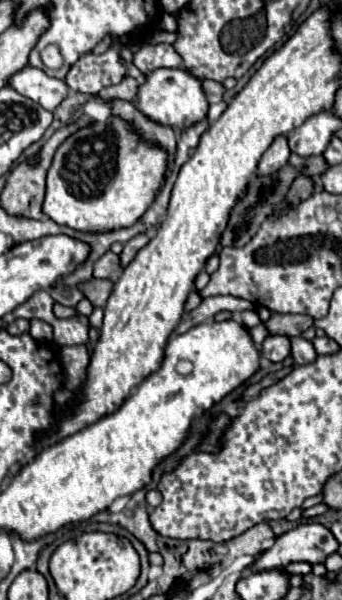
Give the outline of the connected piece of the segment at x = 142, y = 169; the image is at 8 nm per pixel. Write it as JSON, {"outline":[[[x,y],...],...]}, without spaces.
{"outline":[[[111,115],[103,125],[97,121],[81,127],[69,135],[55,151],[55,161],[47,171],[47,195],[43,213],[59,225],[67,225],[79,231],[107,231],[135,225],[155,201],[157,193],[165,183],[169,167],[169,153],[155,141],[145,141],[131,123],[119,115]]]}

